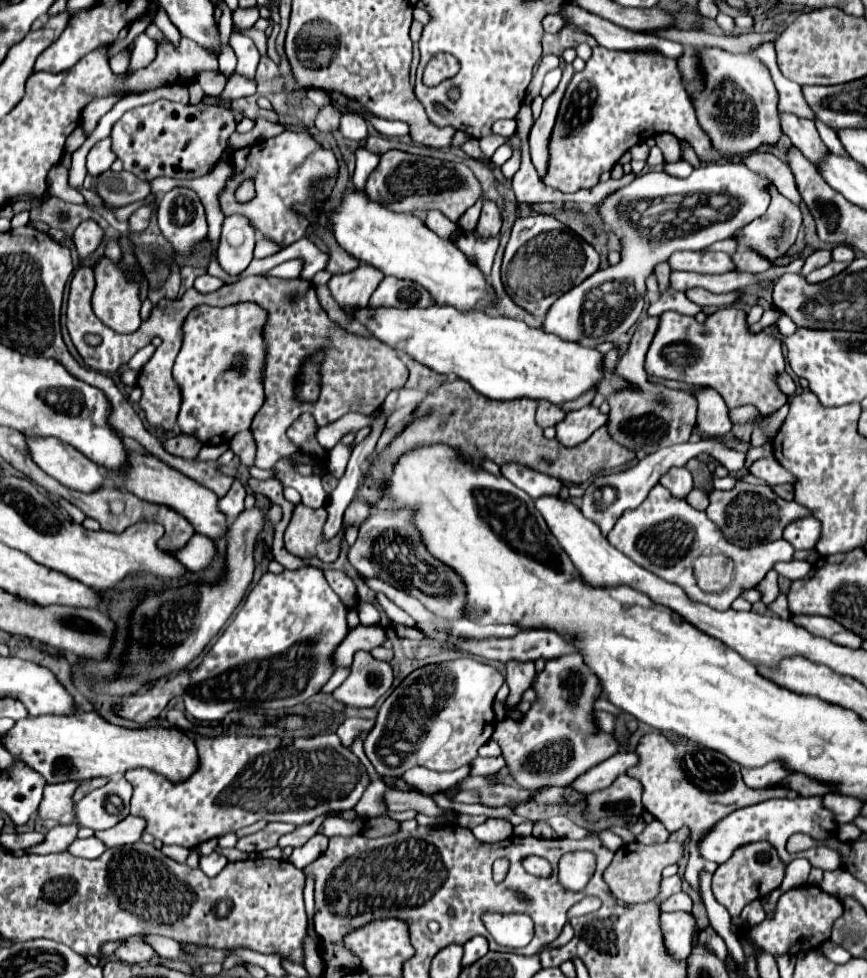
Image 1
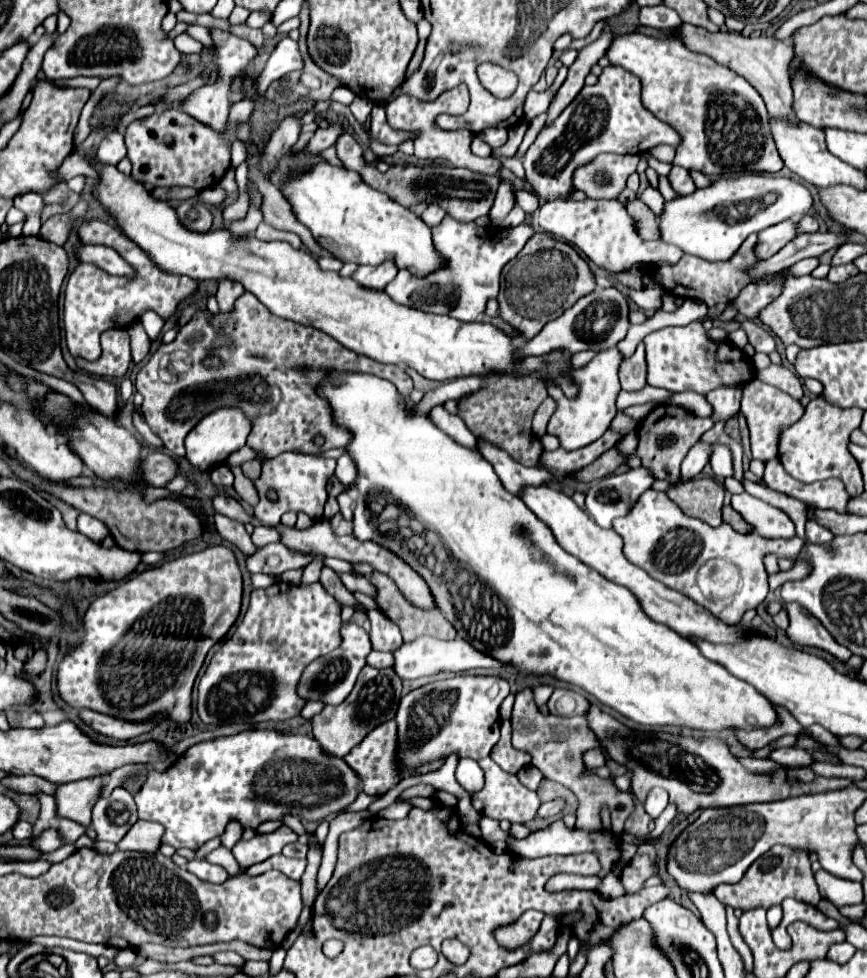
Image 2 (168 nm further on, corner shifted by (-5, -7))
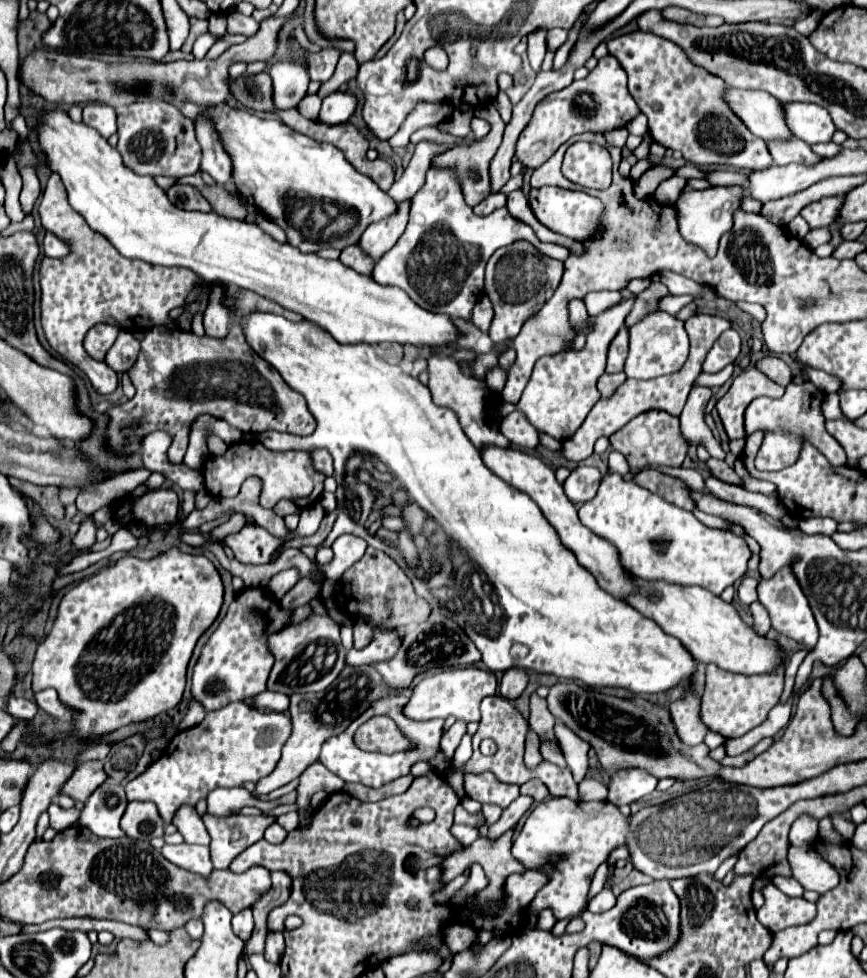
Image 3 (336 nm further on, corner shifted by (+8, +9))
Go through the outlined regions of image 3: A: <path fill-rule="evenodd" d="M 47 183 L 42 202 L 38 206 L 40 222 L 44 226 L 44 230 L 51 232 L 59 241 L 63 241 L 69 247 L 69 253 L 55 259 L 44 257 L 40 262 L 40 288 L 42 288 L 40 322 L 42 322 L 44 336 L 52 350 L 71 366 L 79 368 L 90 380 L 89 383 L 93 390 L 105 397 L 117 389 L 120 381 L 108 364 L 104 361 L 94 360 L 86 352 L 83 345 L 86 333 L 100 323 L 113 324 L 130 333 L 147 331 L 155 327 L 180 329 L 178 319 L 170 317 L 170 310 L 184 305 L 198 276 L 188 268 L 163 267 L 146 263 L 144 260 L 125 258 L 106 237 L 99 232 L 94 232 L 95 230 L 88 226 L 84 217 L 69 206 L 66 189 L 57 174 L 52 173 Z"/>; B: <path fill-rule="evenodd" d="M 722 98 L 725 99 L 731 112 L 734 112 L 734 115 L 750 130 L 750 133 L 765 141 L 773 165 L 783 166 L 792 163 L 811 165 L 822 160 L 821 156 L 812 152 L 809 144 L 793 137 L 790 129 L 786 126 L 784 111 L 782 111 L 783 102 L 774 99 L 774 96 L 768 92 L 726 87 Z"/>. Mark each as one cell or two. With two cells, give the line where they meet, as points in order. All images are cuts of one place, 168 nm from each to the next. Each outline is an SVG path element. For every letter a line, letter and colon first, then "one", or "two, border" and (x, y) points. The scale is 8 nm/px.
A: one
B: two, border (792, 137), (775, 138), (765, 141)

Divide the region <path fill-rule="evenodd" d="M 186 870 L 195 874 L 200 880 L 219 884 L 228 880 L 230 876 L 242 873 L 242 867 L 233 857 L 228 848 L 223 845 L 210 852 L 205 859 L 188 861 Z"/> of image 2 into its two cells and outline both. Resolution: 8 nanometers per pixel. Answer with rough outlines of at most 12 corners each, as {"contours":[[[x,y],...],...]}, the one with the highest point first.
{"contours":[[[223,845],[205,857],[210,864],[220,864],[235,876],[242,867]],[[188,861],[186,870],[200,880],[225,882],[230,874],[220,864]]]}

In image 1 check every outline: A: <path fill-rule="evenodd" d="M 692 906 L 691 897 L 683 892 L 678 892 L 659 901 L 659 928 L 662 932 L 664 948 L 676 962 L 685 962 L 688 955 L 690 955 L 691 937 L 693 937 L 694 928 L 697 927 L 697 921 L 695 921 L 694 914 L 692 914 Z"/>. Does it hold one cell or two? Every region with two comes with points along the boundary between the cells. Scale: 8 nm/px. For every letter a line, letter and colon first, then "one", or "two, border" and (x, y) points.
A: two, border (660, 912), (684, 911), (691, 914)

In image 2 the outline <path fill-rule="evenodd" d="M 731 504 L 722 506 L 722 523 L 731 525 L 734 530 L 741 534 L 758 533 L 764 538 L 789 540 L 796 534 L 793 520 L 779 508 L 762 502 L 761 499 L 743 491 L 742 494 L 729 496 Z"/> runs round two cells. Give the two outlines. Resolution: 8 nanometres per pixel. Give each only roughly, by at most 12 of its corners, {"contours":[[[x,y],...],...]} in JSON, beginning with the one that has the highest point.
{"contours":[[[745,491],[730,505],[764,538],[795,536],[783,510]],[[731,505],[722,506],[722,523],[741,534],[754,528]]]}

